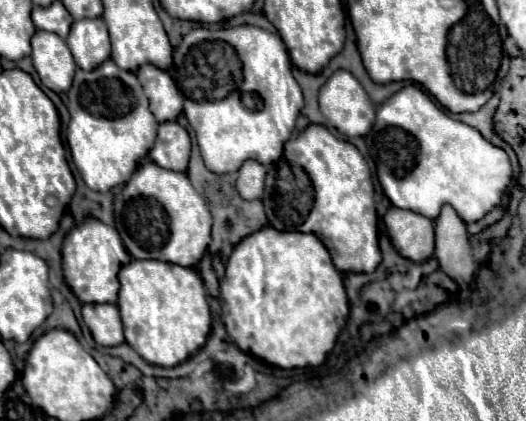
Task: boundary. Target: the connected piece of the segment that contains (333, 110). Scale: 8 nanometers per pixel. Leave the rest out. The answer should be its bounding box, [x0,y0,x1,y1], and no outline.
[318,71,374,137]

